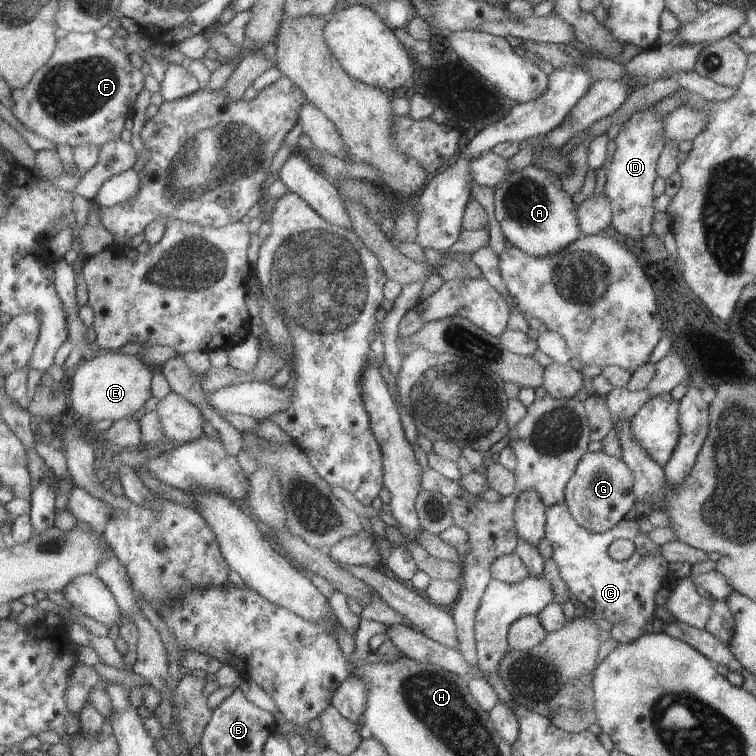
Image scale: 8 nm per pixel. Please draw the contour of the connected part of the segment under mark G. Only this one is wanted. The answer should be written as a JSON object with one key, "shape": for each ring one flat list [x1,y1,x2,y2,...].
{"shape":[[587,452,577,462,575,471,564,487,564,504,571,519,584,530,603,533,620,522,634,506,635,496,631,494,633,476,620,458,613,458,605,452]]}

